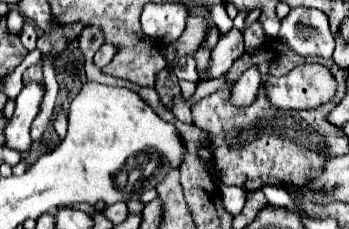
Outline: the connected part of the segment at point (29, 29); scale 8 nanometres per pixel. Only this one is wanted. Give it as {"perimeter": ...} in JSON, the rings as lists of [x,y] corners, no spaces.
{"perimeter":[[[25,21],[23,29],[21,29],[21,43],[23,43],[25,49],[33,51],[33,49],[35,49],[35,41],[37,41],[37,29],[35,29],[33,23]]]}

